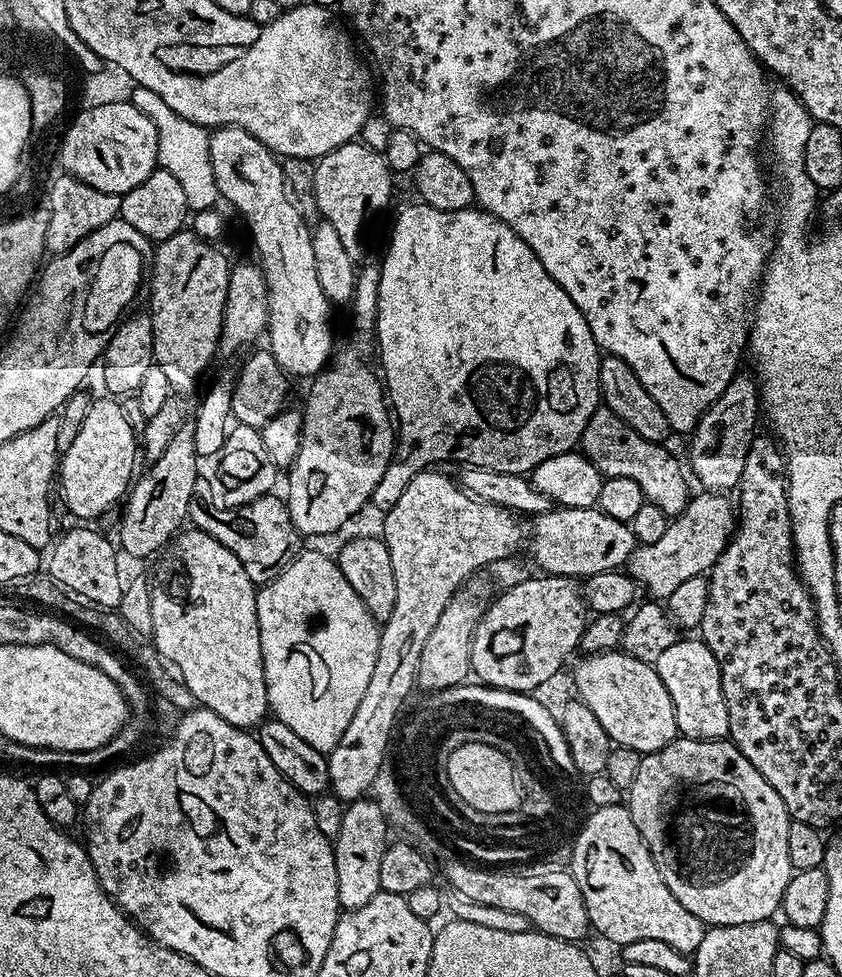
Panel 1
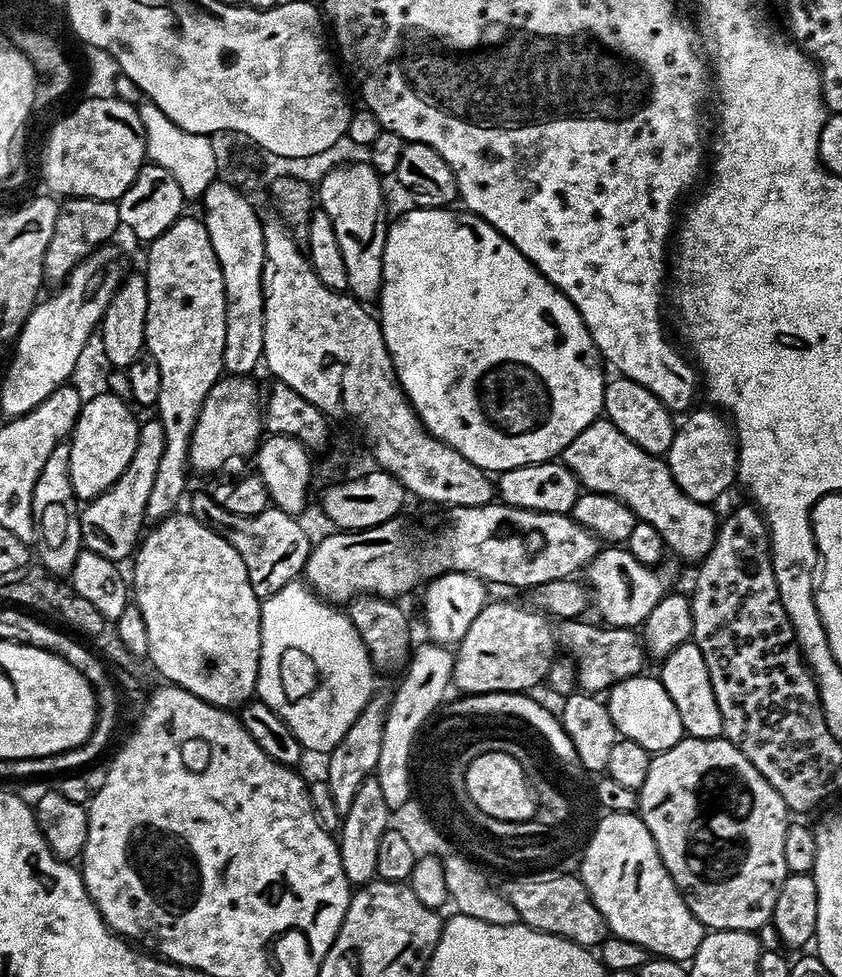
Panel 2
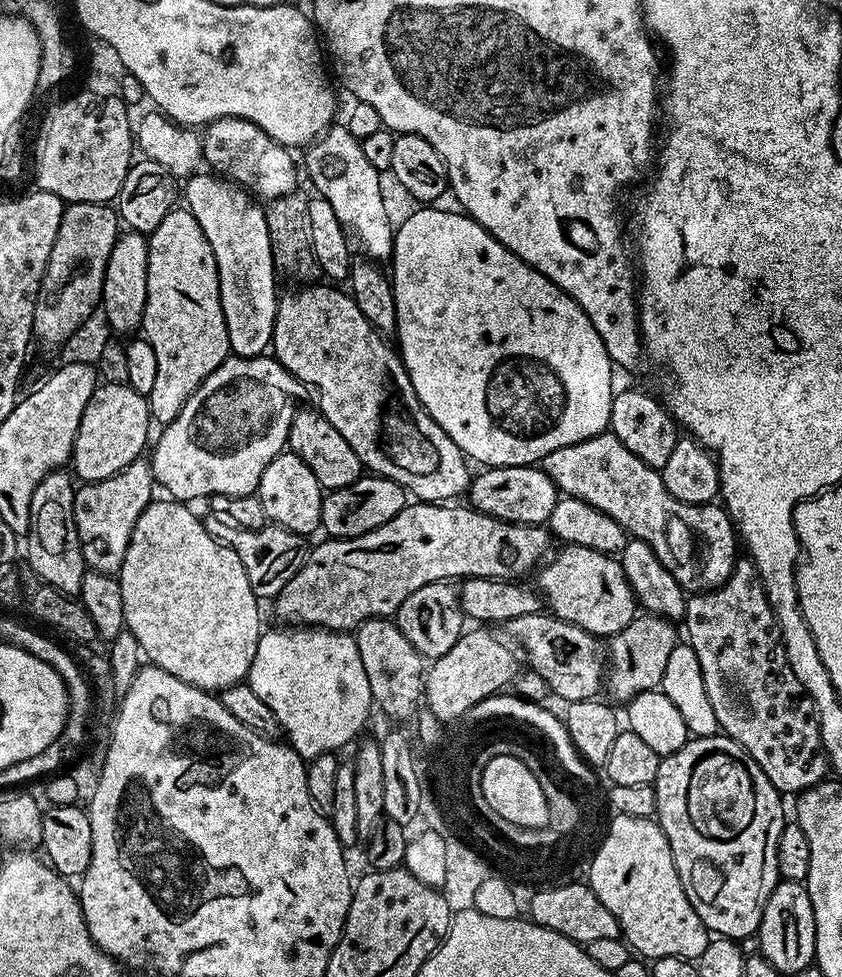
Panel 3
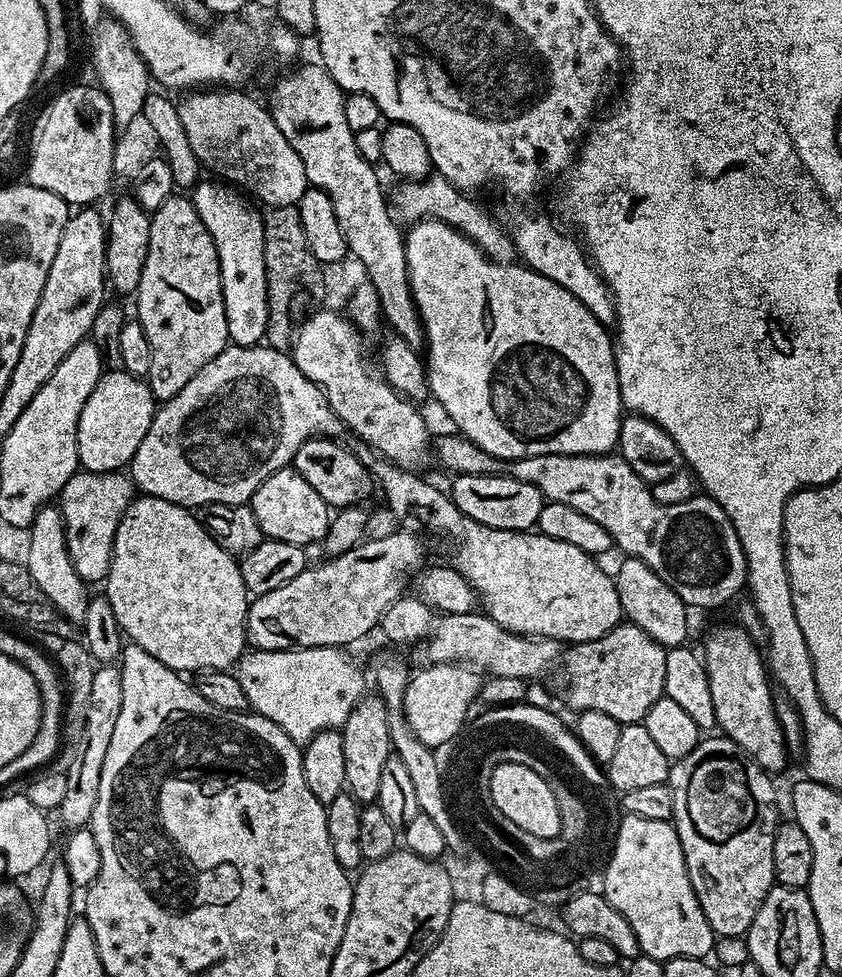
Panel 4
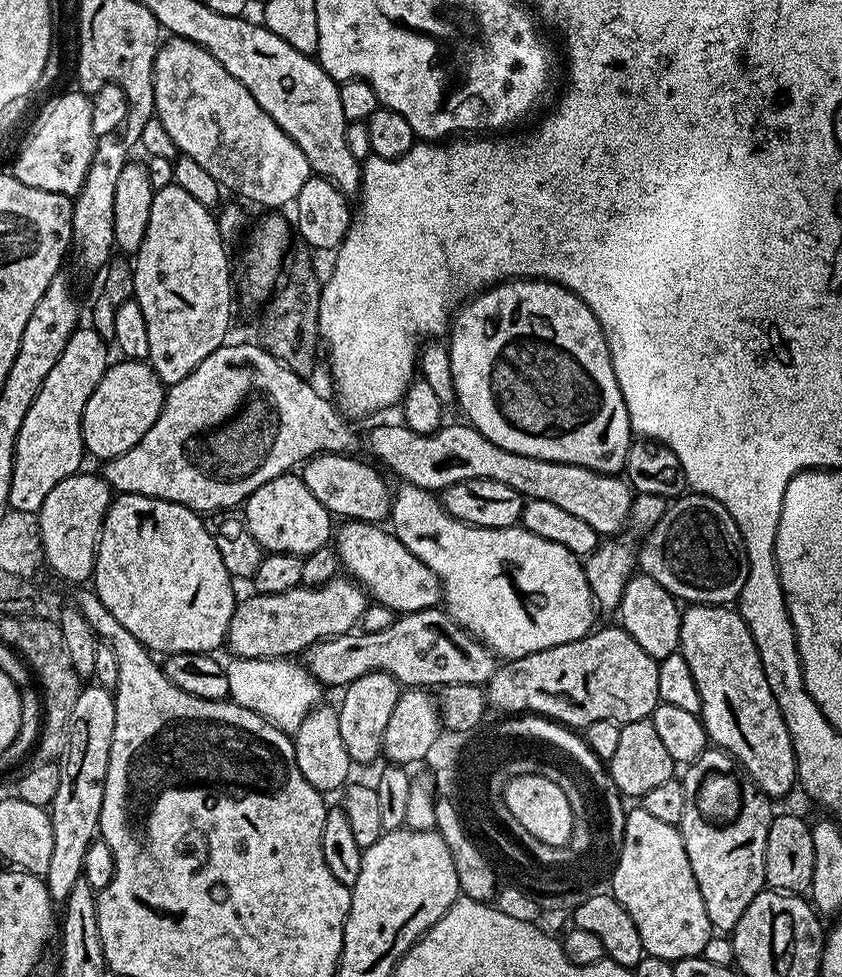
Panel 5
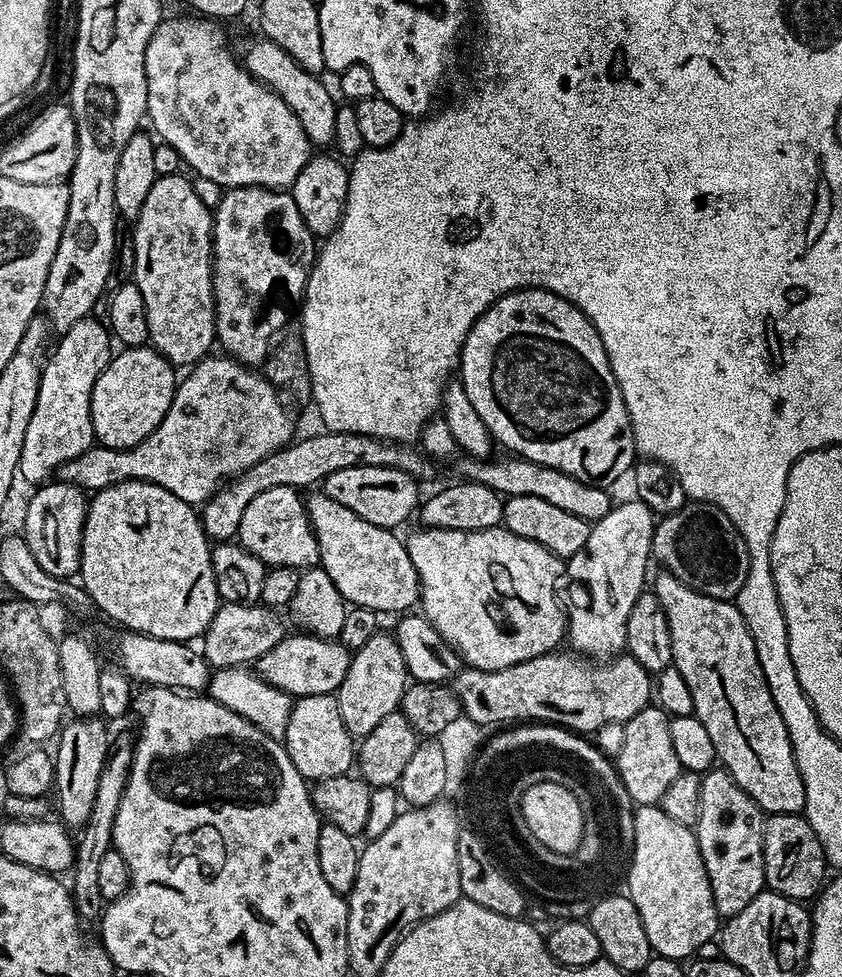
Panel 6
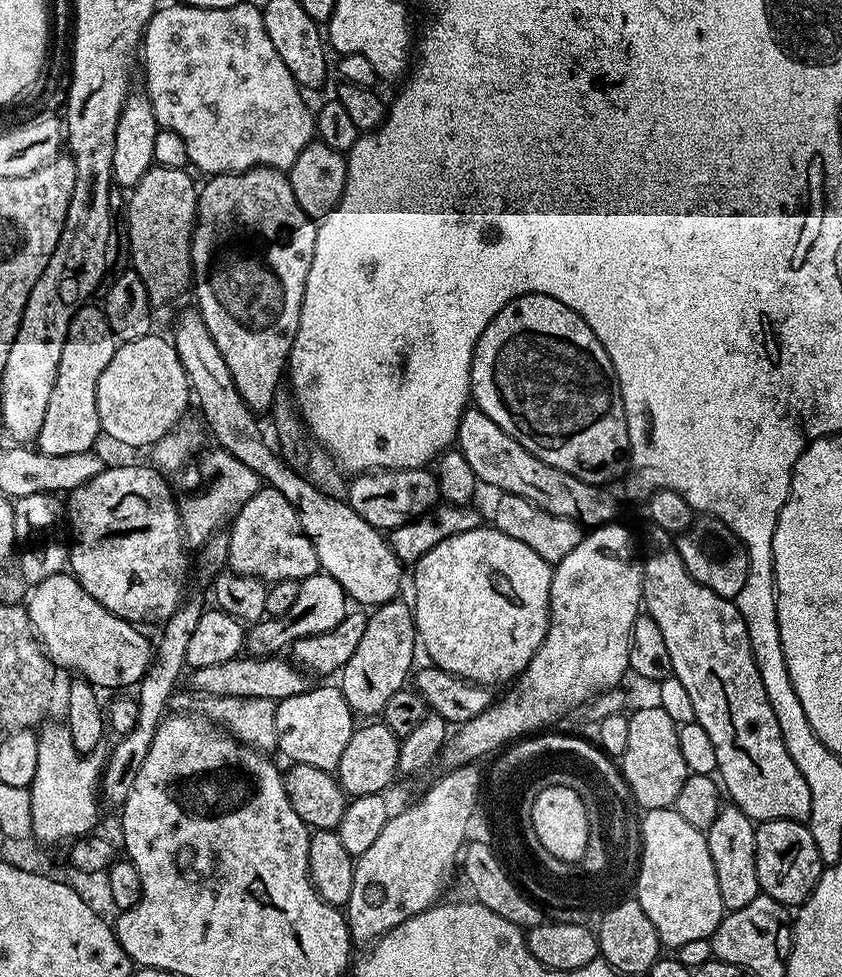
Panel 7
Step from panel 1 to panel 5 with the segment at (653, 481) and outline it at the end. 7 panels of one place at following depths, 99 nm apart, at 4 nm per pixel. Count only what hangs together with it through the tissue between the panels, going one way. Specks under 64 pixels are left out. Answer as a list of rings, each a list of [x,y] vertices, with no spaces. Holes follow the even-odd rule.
[[[402,422],[380,424],[368,432],[368,448],[372,451],[371,459],[377,465],[385,469],[388,467],[401,476],[399,479],[405,484],[440,494],[445,488],[474,478],[502,482],[502,486],[510,486],[510,490],[528,500],[562,506],[562,510],[594,526],[594,530],[604,538],[615,537],[619,533],[616,531],[623,524],[627,525],[632,515],[634,492],[627,479],[616,474],[595,472],[586,466],[550,462],[542,458],[530,458],[526,454],[514,454],[514,450],[502,450],[502,446],[494,446],[490,438],[467,422],[448,422],[430,434],[418,434]],[[685,494],[673,499],[671,503],[669,503],[666,514],[662,514],[662,518],[658,518],[658,522],[646,533],[643,540],[644,545],[641,546],[640,552],[638,551],[639,571],[645,576],[654,578],[654,582],[658,582],[658,586],[665,588],[671,596],[676,597],[677,601],[687,602],[689,605],[719,604],[721,606],[728,606],[739,597],[742,586],[746,586],[746,578],[748,577],[748,551],[744,549],[744,539],[740,533],[740,527],[734,522],[734,518],[730,518],[726,506],[722,506],[722,502],[714,502],[714,498],[701,496],[699,494]]]

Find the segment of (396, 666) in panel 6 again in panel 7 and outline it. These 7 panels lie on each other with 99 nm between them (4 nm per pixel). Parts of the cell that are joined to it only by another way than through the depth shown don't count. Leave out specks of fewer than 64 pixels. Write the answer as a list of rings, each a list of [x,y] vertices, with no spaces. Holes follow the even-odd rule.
[[[397,598],[379,605],[366,622],[366,631],[362,634],[350,662],[346,662],[339,673],[338,687],[346,698],[353,713],[360,718],[376,718],[381,715],[390,702],[390,697],[409,683],[408,671],[412,668],[412,659],[418,656],[418,637],[414,608],[404,598]]]

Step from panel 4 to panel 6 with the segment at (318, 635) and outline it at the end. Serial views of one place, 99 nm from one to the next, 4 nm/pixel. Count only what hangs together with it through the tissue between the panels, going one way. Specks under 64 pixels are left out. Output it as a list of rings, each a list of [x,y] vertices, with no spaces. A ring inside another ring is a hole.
[[[225,604],[214,614],[210,626],[203,634],[202,653],[213,669],[239,668],[255,665],[266,650],[278,646],[286,634],[284,620],[279,611],[265,608],[263,604]]]

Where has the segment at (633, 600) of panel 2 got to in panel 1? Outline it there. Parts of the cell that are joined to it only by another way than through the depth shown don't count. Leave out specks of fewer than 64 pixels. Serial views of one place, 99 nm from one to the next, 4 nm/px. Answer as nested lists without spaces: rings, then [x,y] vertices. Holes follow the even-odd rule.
[[[707,490],[693,495],[679,516],[669,523],[666,534],[658,542],[639,545],[630,554],[626,571],[637,585],[648,587],[649,597],[664,602],[686,578],[707,573],[712,563],[720,557],[734,531],[734,504],[727,495]]]

